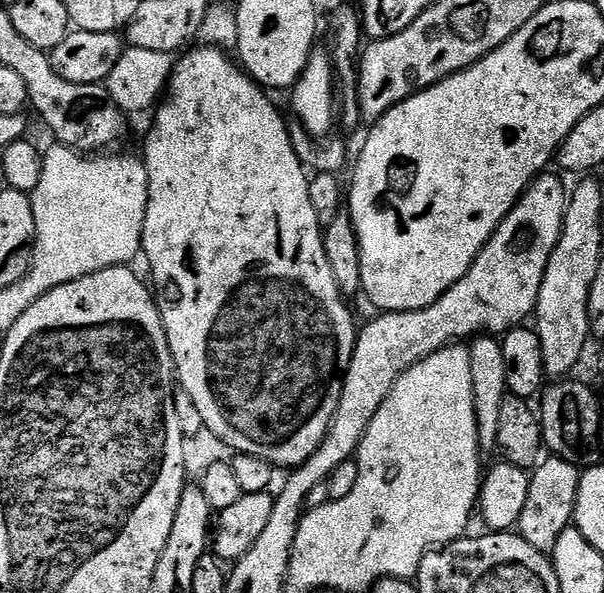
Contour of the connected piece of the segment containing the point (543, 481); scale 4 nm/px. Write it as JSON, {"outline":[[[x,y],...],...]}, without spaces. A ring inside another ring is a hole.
{"outline":[[[554,456],[544,457],[530,471],[531,483],[529,492],[525,496],[525,508],[521,508],[517,533],[520,538],[533,544],[537,552],[550,555],[551,549],[557,545],[561,532],[565,532],[565,528],[572,526],[580,473],[580,467]]]}

